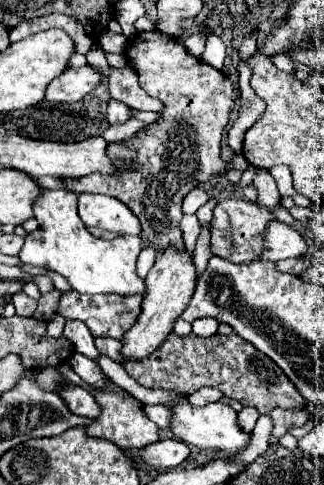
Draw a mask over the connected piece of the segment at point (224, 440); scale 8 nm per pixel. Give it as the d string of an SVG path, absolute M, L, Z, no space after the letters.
M181 395L181 399L175 405L167 405L167 409L171 411L171 421L169 421L171 433L187 445L191 443L199 449L213 449L213 451L223 451L227 455L233 455L233 453L245 449L251 443L251 435L241 433L241 429L237 429L235 409L221 403L221 401L209 403L209 405L203 405L203 407L195 407L195 405L189 403L189 399L185 395Z

